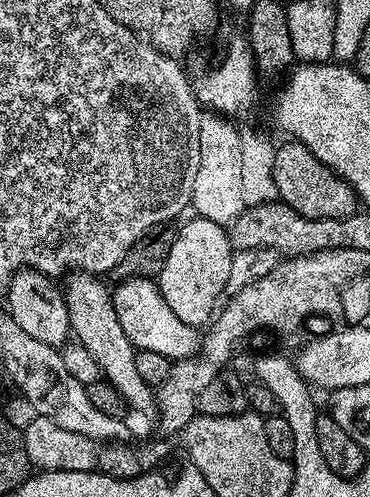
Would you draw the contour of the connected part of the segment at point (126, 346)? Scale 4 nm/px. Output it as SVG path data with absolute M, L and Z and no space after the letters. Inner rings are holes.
M72 272L67 275L66 281L68 286L63 287L64 303L75 341L88 350L100 369L103 381L119 394L129 411L137 410L140 414L151 411L154 406L154 390L146 384L146 380L142 380L142 376L138 376L138 367L134 364L137 349L126 332L122 332L118 312L112 303L112 290L104 287L100 283L103 281L94 274Z

